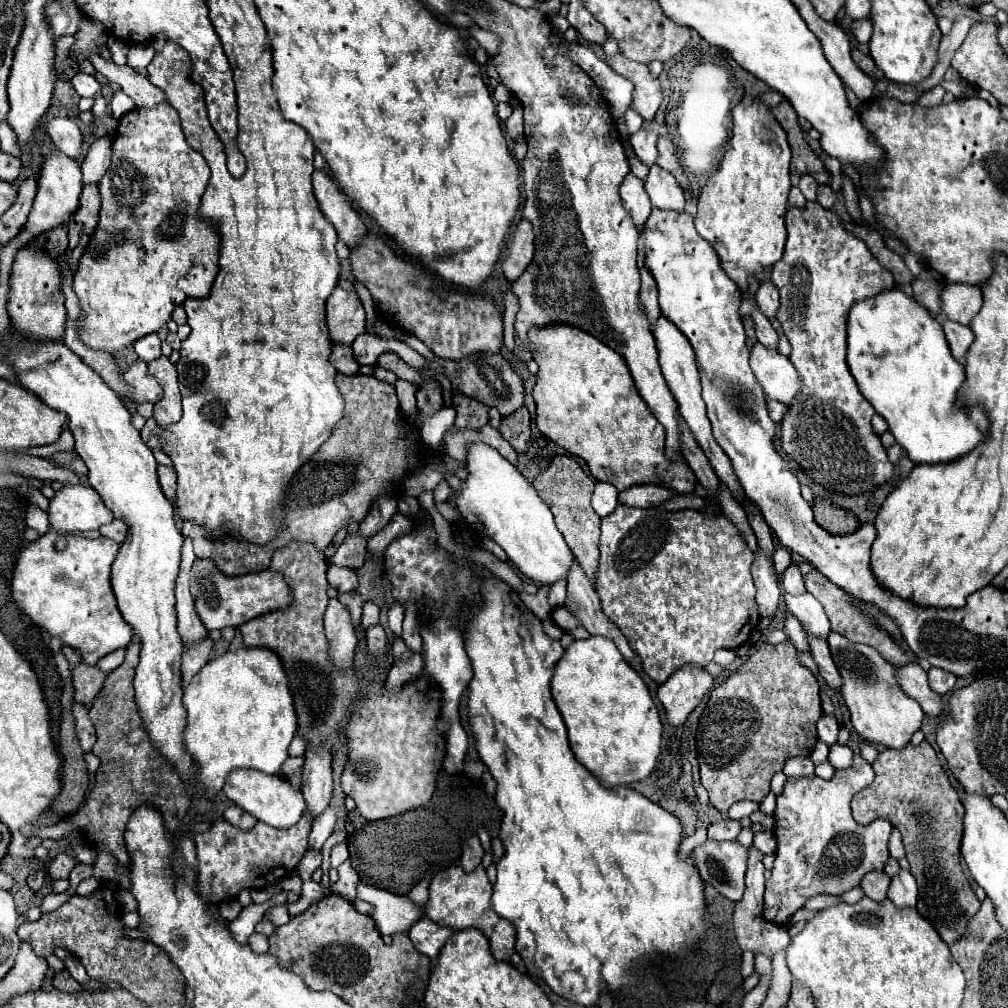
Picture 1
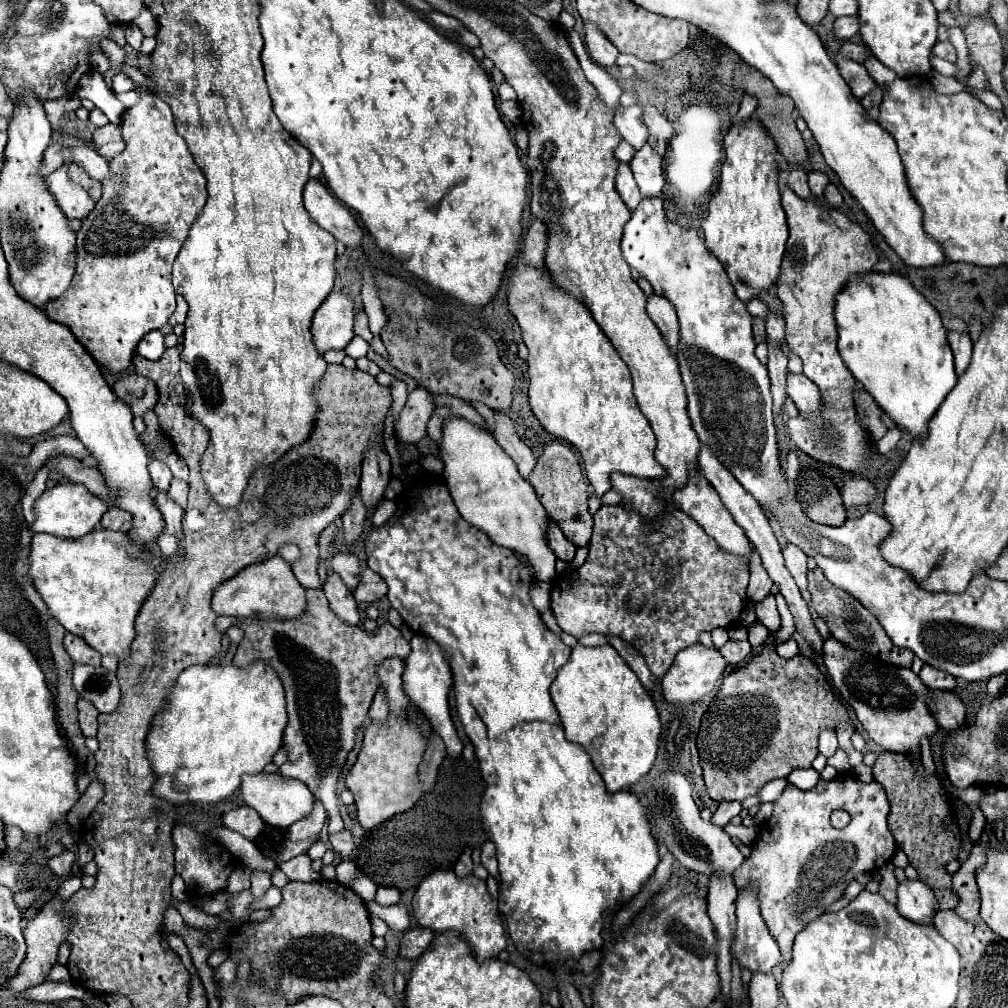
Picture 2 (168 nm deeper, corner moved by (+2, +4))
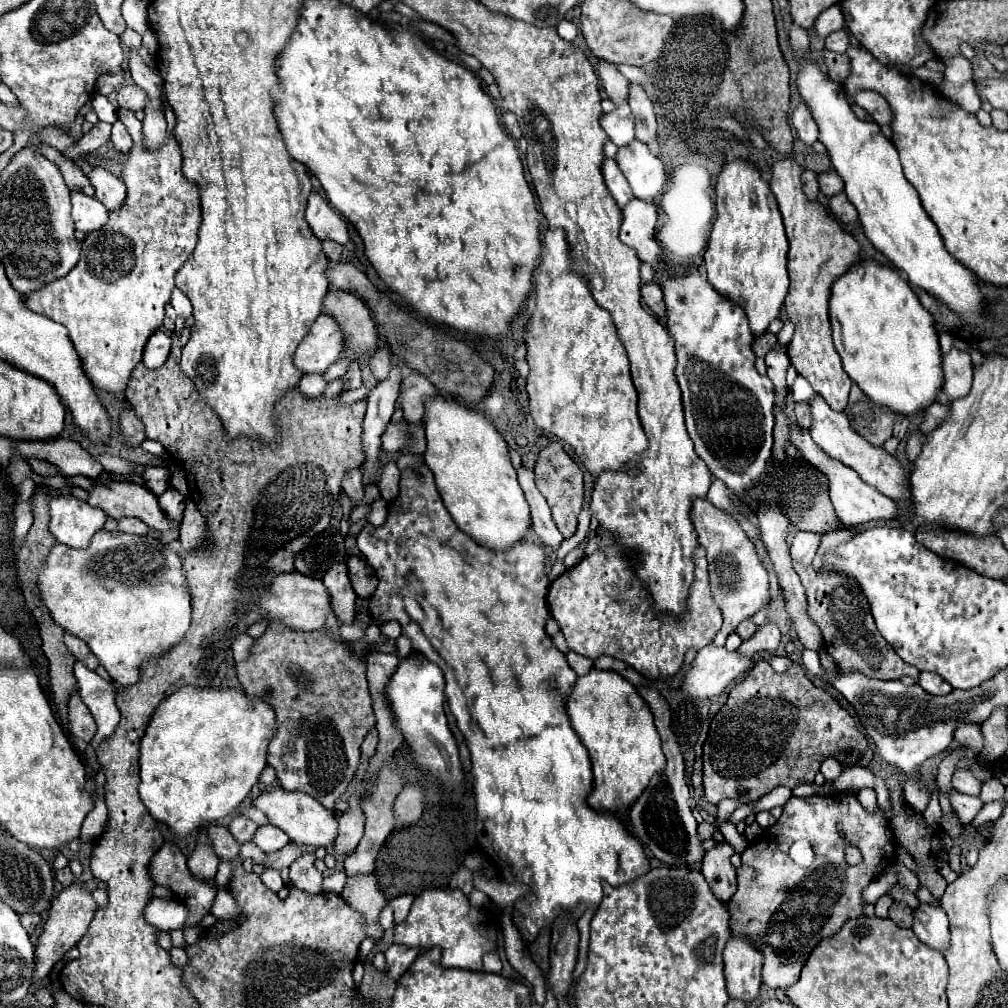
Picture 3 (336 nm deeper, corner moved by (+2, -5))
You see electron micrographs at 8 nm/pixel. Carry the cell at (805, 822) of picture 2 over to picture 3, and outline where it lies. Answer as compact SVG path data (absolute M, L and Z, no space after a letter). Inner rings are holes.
M832 793L828 797L790 797L782 817L746 847L742 853L742 865L738 871L738 889L728 901L730 929L738 937L750 939L750 943L764 955L762 979L772 989L786 989L800 979L800 971L814 951L814 947L824 939L840 931L842 923L848 919L862 917L862 907L866 905L862 889L876 879L876 875L894 861L896 845L888 819L878 813L868 813L854 795ZM856 845L864 859L860 865L850 867L844 859L844 847Z

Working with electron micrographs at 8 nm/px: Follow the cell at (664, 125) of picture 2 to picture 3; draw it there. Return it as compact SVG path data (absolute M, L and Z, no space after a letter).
M630 83L630 93L628 93L628 105L632 109L634 115L634 123L636 123L636 139L648 143L650 139L656 137L656 113L654 113L654 105L648 99L646 91L636 85Z

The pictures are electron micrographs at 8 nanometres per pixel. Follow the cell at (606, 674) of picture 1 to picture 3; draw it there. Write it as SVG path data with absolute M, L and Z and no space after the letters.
M592 669L588 675L578 677L576 687L570 693L566 707L568 707L570 723L572 723L574 731L578 733L578 737L582 739L584 747L588 749L590 761L592 761L594 785L588 795L588 805L592 809L610 811L610 813L618 811L622 805L630 807L640 797L640 791L644 791L648 787L652 775L664 769L664 753L660 749L660 735L654 727L654 719L652 719L648 703L644 703L644 699L640 699L640 693L636 691L636 687L632 683L628 683L616 671Z

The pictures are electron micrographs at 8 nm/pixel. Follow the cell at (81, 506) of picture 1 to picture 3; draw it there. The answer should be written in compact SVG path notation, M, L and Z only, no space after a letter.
M52 497L50 501L50 533L58 543L84 549L90 539L106 523L108 515L102 509L90 507L76 497Z

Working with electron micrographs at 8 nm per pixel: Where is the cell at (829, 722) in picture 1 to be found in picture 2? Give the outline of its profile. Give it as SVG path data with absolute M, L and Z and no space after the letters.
M830 728L822 730L822 734L820 734L818 742L820 742L820 744L818 744L818 750L820 750L820 754L824 754L826 758L830 758L830 756L836 752L836 748L838 748L836 732L834 732L834 730L830 730Z

